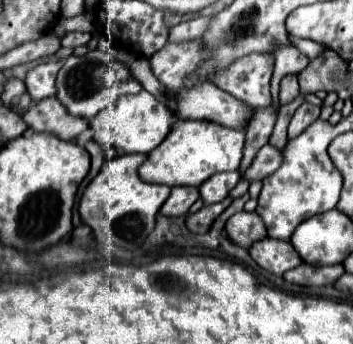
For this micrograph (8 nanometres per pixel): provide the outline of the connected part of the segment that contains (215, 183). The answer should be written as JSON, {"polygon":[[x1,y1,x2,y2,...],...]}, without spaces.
{"polygon":[[239,170,235,172,223,172,223,174,215,174,211,176,207,182,201,184,199,192,205,204,215,204,221,202,223,198,227,198,227,194,237,186,237,182,241,180]]}

